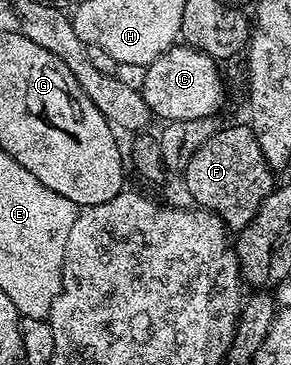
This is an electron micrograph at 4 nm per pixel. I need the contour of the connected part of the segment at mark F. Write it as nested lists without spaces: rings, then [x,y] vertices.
[[[248,124],[233,125],[230,129],[218,128],[217,133],[211,135],[211,139],[207,139],[207,143],[203,143],[203,147],[195,151],[195,155],[191,155],[191,163],[187,163],[183,174],[185,189],[193,200],[190,202],[198,209],[206,209],[208,213],[216,215],[226,227],[233,231],[247,227],[247,223],[255,219],[263,199],[275,188],[273,177],[275,177],[274,170],[270,169],[263,159],[263,151],[259,151],[259,141],[255,139],[253,130]]]

